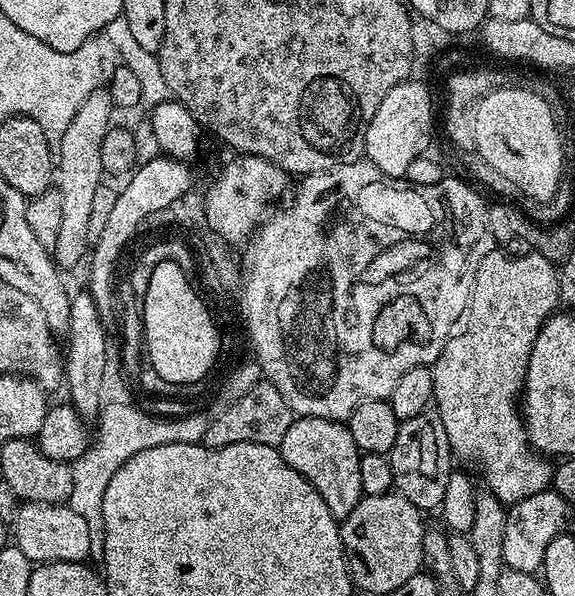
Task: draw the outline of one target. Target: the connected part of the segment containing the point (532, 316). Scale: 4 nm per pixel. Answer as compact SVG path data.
M503 251L487 253L482 259L482 263L478 263L476 282L472 288L472 298L468 300L468 311L463 318L462 328L459 331L453 332L452 336L444 342L438 359L430 367L432 378L434 379L434 395L432 396L434 411L442 419L442 427L446 427L446 439L452 448L453 458L455 458L457 462L465 461L468 465L477 465L477 467L480 468L481 475L484 476L483 488L487 490L487 492L493 493L500 501L503 501L505 506L518 503L522 499L530 499L530 495L538 495L552 484L553 462L545 459L533 449L532 444L528 441L528 433L524 430L522 394L524 391L526 371L528 370L530 351L534 347L534 339L538 339L538 331L544 325L544 322L547 321L553 313L557 312L559 305L559 275L557 266L553 264L553 262L548 261L538 253L522 255L521 257L511 257L509 253Z

